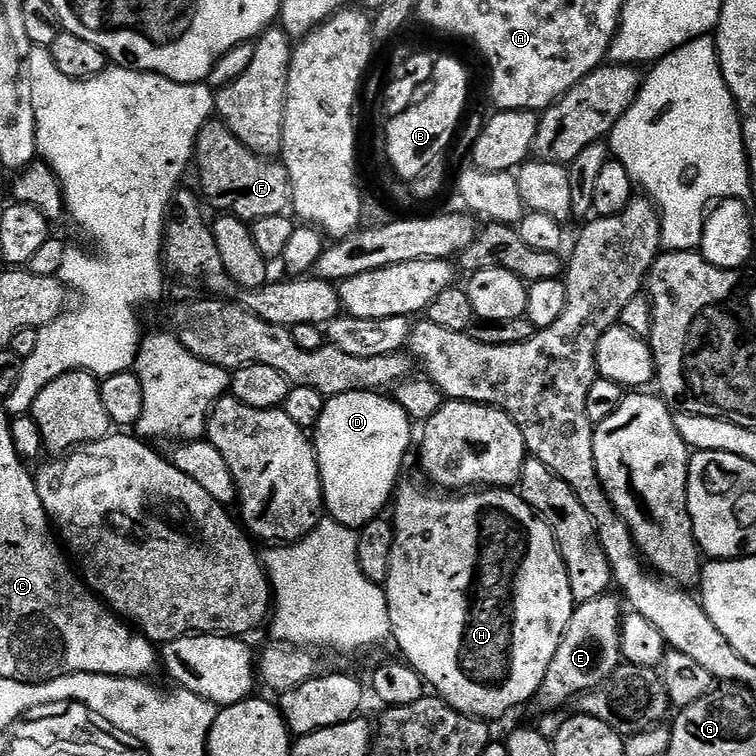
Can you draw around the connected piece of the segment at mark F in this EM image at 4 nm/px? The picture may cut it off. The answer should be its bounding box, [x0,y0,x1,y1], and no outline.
[194,122,292,222]

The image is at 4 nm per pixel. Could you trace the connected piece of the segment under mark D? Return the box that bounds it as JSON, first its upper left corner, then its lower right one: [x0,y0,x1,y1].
[314,392,414,530]

